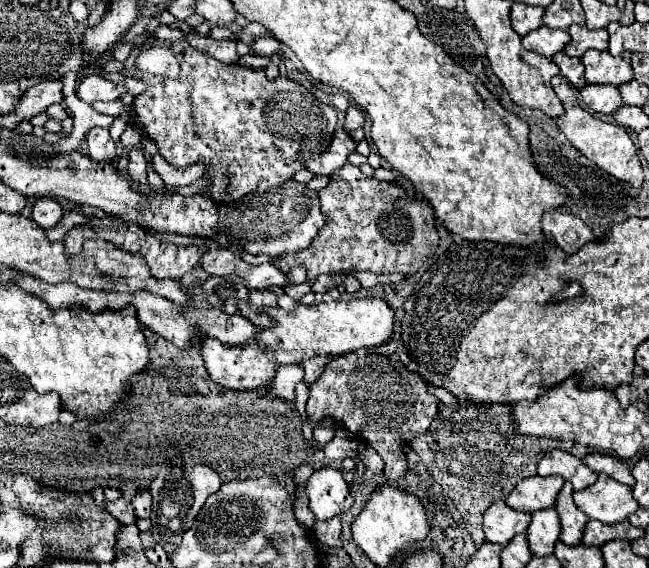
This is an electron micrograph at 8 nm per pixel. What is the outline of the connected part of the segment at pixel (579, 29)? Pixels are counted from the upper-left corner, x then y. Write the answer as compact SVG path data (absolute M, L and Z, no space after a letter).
M570 25L568 33L570 33L572 41L564 47L564 53L570 55L570 57L582 57L588 49L598 49L598 51L608 49L608 33L606 33L606 29L590 31L584 25Z

